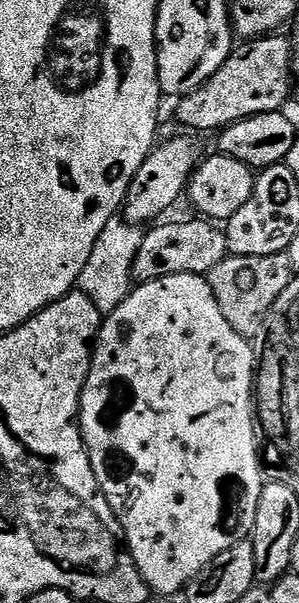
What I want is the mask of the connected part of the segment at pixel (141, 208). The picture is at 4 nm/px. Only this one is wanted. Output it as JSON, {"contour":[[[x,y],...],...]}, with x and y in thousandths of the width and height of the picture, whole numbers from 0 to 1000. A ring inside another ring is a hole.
{"contour":[[[592,222],[548,235],[528,237],[478,269],[478,275],[465,275],[465,289],[452,289],[452,295],[418,323],[411,340],[415,363],[428,365],[435,371],[498,375],[535,367],[548,360],[538,357],[602,325],[609,330],[622,323],[632,297],[645,294],[645,284],[672,270],[679,250],[672,252],[669,242],[645,234],[656,231],[642,224],[605,224],[619,226]]]}

